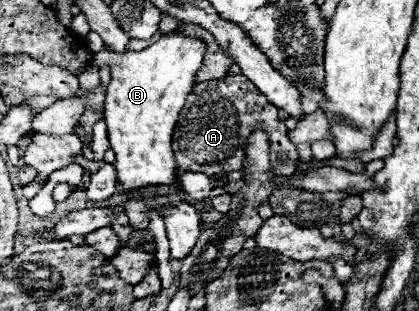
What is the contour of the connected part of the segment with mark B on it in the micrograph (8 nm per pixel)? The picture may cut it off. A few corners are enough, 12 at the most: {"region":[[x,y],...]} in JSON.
{"region":[[177,31],[111,67],[105,123],[123,191],[177,185],[173,129],[205,43]]}

